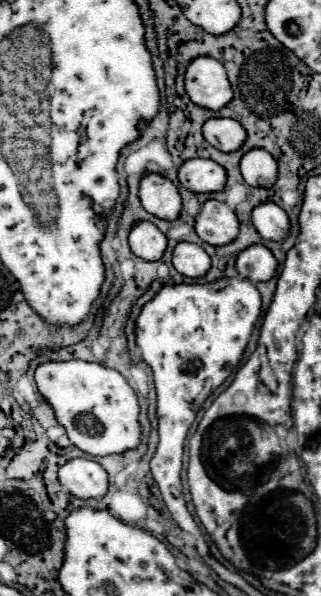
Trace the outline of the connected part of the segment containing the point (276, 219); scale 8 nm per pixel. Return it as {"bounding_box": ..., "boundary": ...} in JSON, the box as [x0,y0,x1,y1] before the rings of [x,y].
{"bounding_box":[251,202,289,240],"boundary":[[[265,202],[255,206],[251,216],[253,216],[253,226],[265,240],[283,240],[289,232],[289,218],[275,202]]]}

